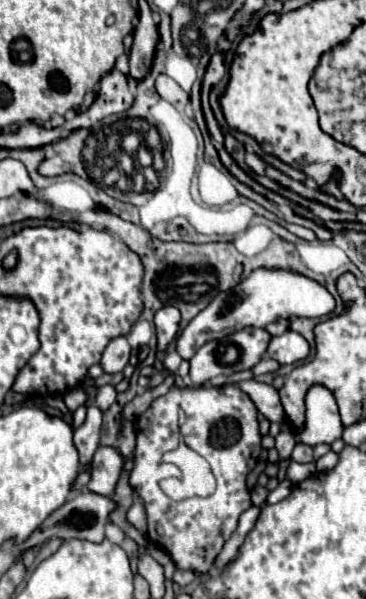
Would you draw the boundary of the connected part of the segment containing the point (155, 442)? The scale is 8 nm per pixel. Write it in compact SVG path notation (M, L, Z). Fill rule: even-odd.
M223 385L223 387L171 387L167 395L157 397L149 409L135 421L135 433L137 433L137 447L135 447L135 467L131 471L131 487L133 491L145 501L147 509L147 539L151 543L161 545L173 563L179 569L193 569L201 575L207 575L213 569L213 563L217 555L221 553L225 541L231 537L231 533L237 527L239 515L251 507L251 493L245 485L247 475L257 465L261 455L261 433L259 433L259 421L257 419L257 407L249 399L247 393L243 393L237 385ZM179 437L189 445L193 451L197 451L201 457L209 461L209 467L213 469L217 489L213 495L205 497L203 501L171 501L159 487L161 481L161 453L167 453L175 449L179 443Z

